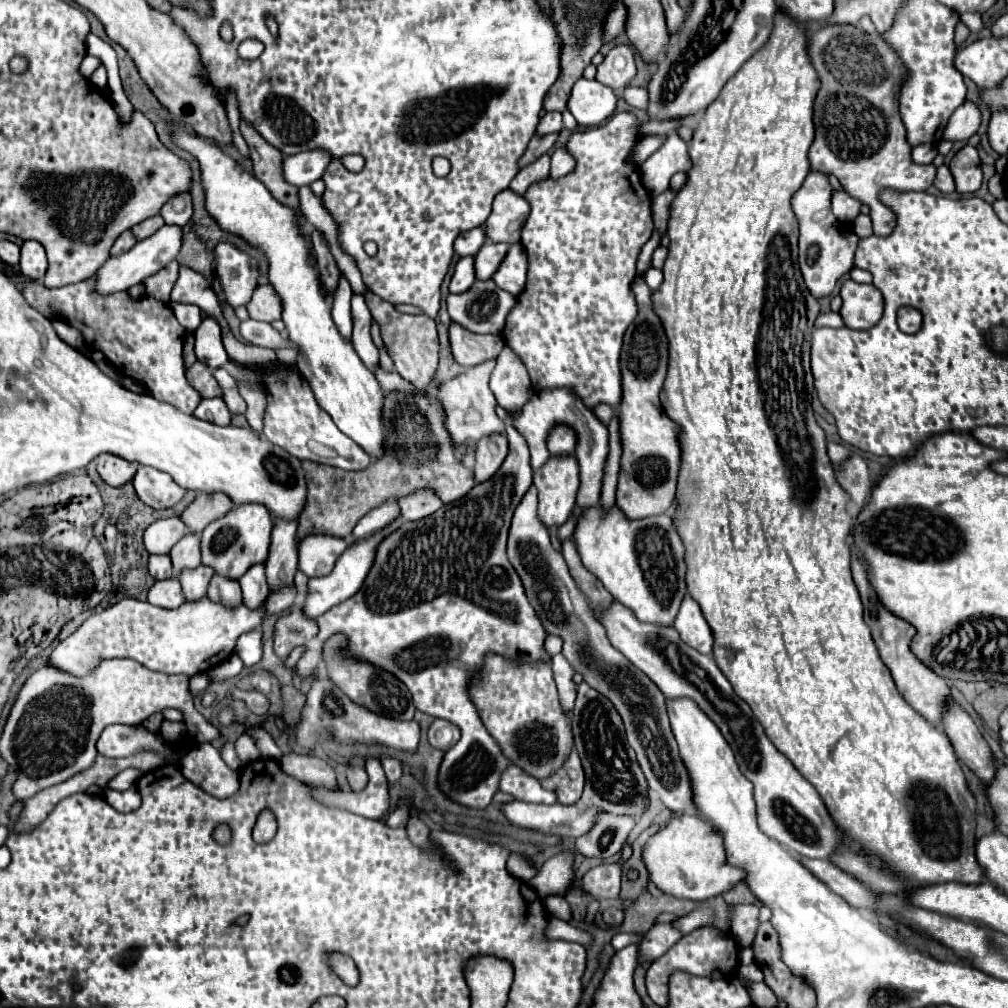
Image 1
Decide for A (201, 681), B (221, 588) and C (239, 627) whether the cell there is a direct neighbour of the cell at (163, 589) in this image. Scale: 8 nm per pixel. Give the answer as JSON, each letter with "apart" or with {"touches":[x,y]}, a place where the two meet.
{"A":"apart","B":"apart","C":{"touches":[164,607]}}

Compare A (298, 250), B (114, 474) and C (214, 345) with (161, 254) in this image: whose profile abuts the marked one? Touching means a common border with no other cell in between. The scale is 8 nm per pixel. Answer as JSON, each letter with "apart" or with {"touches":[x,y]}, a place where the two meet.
{"A":"apart","B":"apart","C":"apart"}

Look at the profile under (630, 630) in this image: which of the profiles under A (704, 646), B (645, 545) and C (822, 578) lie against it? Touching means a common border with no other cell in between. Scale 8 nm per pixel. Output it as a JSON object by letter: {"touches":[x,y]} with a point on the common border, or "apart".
{"A":{"touches":[689,644]},"B":{"touches":[637,618]},"C":{"touches":[777,747]}}

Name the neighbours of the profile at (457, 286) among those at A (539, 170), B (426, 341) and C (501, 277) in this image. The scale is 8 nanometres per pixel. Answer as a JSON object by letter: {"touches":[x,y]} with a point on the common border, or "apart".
{"A":"apart","B":"apart","C":"apart"}

